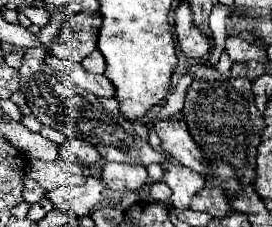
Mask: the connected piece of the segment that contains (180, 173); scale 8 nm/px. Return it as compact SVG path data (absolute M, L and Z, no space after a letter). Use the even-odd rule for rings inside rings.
M172 164L166 170L164 182L172 190L170 200L176 210L188 210L192 198L196 198L198 192L204 188L204 176L182 166L182 164Z

